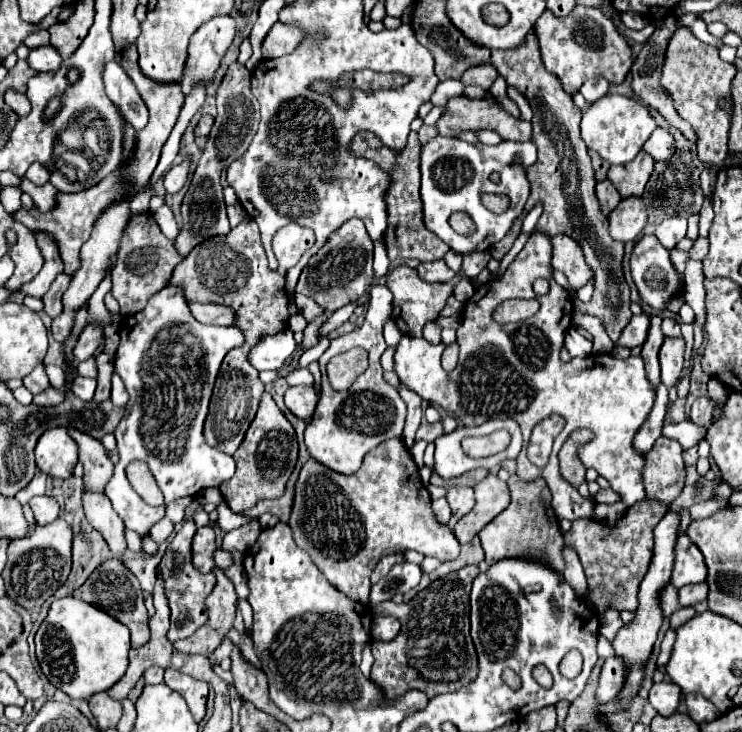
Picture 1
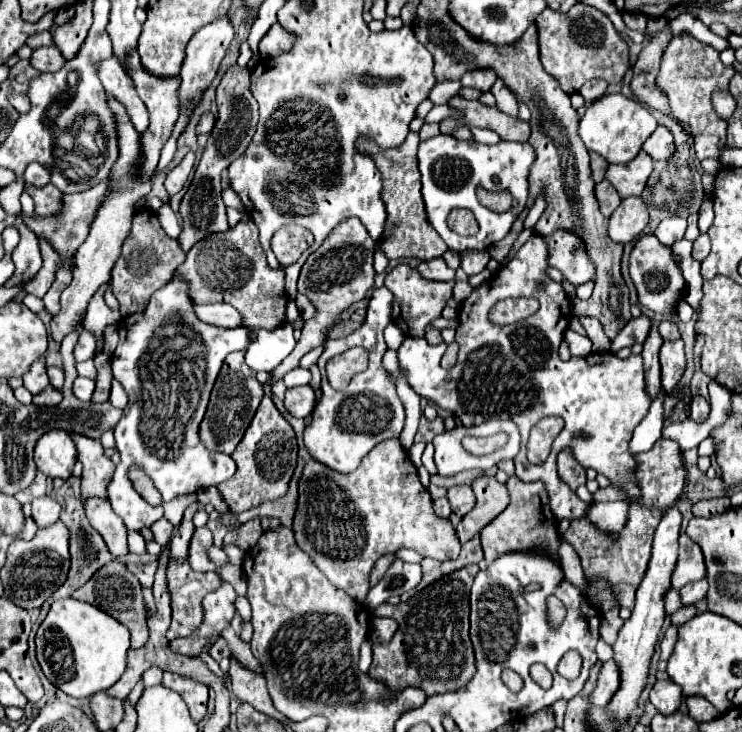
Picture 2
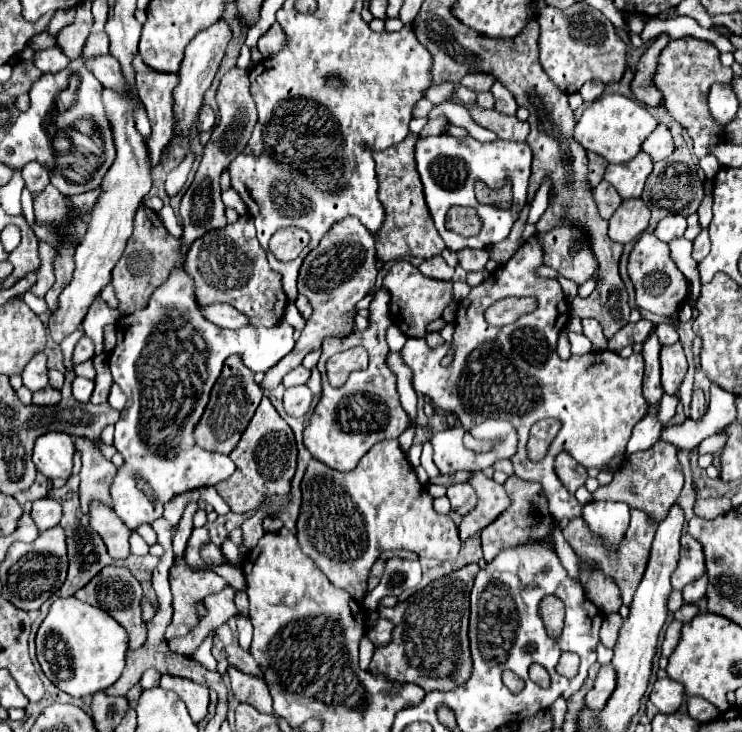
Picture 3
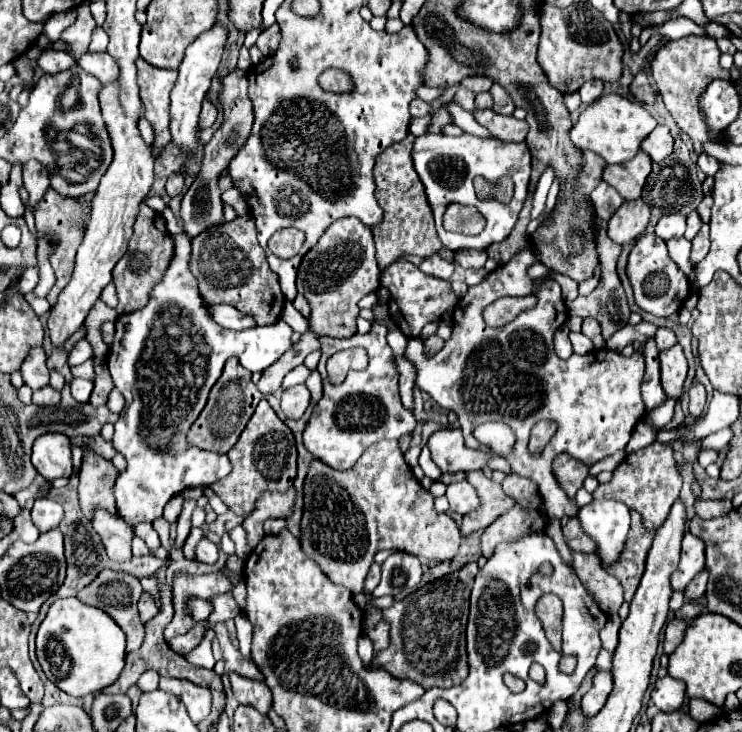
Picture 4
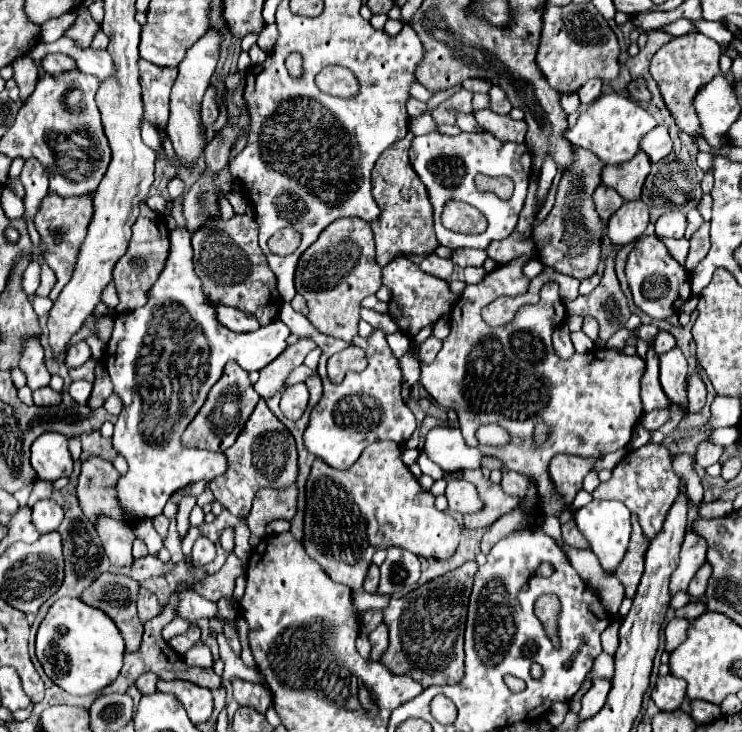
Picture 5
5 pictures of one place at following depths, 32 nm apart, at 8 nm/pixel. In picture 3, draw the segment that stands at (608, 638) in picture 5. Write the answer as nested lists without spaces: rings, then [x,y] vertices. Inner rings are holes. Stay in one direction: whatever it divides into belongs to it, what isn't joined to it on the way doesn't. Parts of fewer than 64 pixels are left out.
[[[618,612],[604,614],[604,622],[602,622],[602,628],[600,628],[600,640],[604,642],[604,646],[614,648],[620,626],[622,626],[622,618],[620,618]]]

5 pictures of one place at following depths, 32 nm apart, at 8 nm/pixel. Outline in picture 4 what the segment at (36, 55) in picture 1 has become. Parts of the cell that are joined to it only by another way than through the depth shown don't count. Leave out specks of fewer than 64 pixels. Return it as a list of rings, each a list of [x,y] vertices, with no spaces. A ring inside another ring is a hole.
[[[44,50],[38,56],[38,66],[46,74],[58,74],[62,70],[68,70],[72,64],[74,64],[74,58],[70,58],[66,52],[60,52],[60,50]]]

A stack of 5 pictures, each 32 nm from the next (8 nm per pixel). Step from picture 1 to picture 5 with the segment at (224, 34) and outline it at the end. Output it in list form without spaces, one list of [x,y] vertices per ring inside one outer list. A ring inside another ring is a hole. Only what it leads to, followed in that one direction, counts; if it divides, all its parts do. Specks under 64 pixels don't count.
[[[208,30],[202,38],[198,38],[198,42],[194,42],[194,46],[190,46],[190,50],[186,52],[186,58],[178,66],[178,78],[172,86],[170,120],[168,120],[166,130],[170,134],[176,156],[184,166],[192,166],[206,146],[204,128],[200,122],[200,102],[202,102],[202,96],[208,90],[210,78],[216,70],[216,64],[220,58],[220,42],[222,42],[222,34],[218,30]]]

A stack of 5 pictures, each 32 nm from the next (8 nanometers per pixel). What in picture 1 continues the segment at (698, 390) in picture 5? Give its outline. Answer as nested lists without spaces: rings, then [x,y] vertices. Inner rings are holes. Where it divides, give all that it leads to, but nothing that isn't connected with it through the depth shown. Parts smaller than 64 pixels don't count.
[[[698,398],[690,410],[690,422],[694,422],[696,426],[708,428],[714,422],[714,416],[712,416],[714,408],[716,408],[716,404],[712,398]]]

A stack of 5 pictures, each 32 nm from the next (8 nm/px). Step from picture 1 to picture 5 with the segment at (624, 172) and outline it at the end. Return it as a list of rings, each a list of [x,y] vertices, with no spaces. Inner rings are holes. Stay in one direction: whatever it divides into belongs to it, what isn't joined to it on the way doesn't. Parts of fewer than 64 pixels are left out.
[[[640,150],[632,160],[602,170],[602,182],[614,188],[624,200],[638,200],[644,180],[650,174],[650,158]]]

